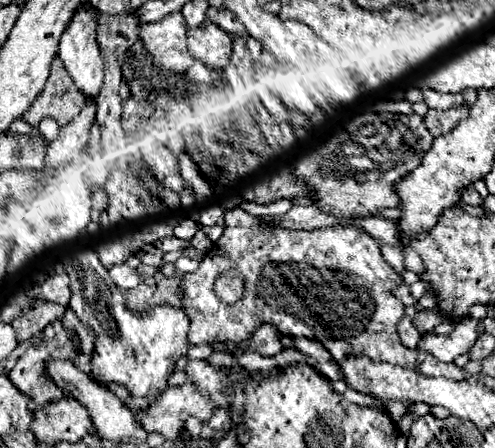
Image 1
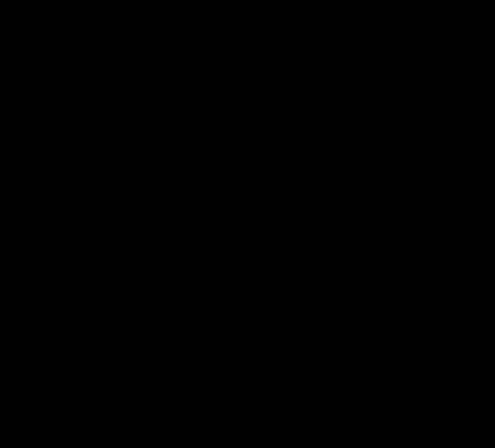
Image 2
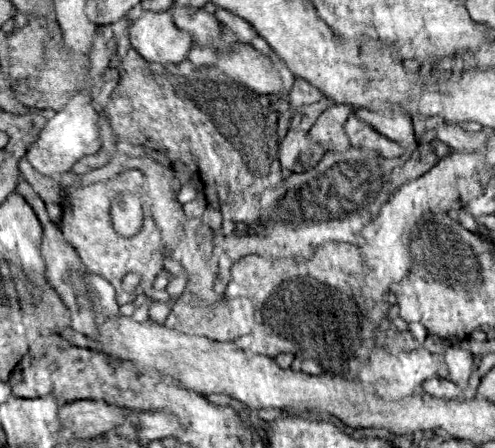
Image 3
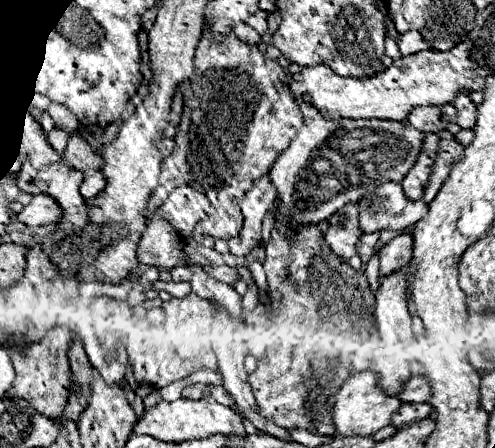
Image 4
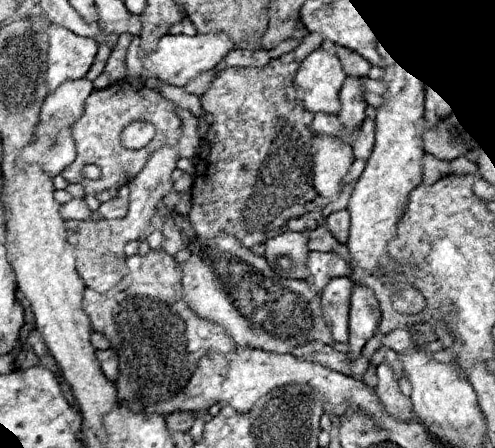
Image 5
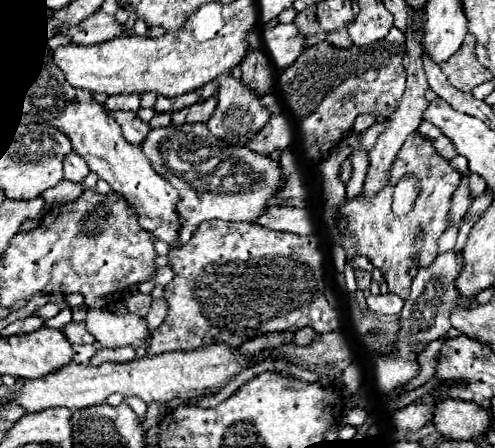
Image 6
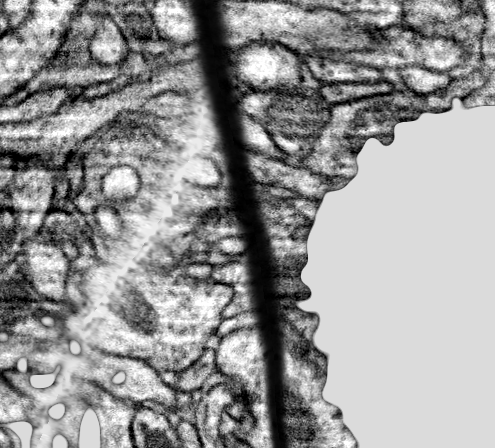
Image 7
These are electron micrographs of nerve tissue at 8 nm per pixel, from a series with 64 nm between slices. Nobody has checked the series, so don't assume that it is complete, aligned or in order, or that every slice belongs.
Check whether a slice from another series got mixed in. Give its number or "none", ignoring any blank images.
none

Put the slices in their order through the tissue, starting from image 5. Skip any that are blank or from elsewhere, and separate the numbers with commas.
5, 3, 4, 6, 1, 7

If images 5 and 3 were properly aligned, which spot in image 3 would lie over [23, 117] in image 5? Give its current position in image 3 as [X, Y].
[50, 305]

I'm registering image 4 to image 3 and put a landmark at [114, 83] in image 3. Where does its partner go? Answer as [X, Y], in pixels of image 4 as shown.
[283, 430]

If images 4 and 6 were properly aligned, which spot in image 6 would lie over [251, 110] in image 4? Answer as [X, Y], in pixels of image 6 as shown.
[230, 264]

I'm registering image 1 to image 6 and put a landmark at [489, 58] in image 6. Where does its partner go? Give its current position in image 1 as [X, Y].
[37, 81]

